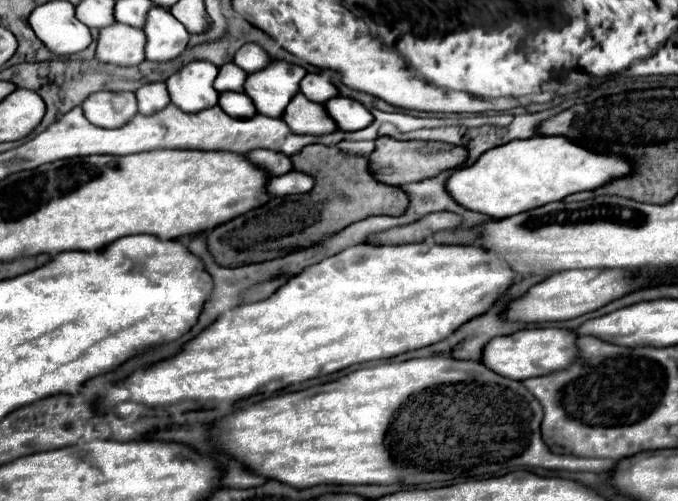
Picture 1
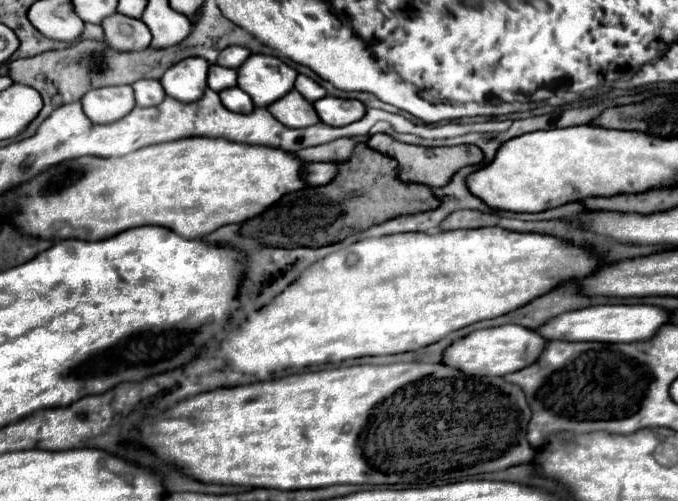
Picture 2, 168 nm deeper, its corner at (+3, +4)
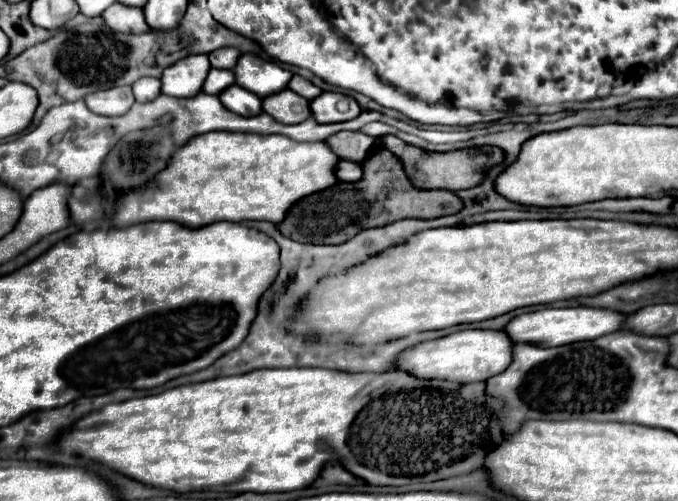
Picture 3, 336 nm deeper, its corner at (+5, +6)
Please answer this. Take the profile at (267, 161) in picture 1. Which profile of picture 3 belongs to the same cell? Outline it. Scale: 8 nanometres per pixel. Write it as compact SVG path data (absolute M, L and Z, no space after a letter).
M338 132L332 138L326 140L334 154L342 160L352 162L364 162L370 156L372 144L376 144L376 138L364 134L364 132Z

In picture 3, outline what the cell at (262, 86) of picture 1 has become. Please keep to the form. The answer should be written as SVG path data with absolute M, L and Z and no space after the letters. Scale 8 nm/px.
M242 54L238 58L234 74L238 86L252 90L260 98L284 90L292 78L292 72L280 68L276 62L264 60L254 54Z

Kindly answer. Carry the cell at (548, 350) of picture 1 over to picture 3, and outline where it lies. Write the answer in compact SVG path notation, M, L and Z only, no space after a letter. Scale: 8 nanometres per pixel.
M462 330L444 338L426 340L400 352L396 370L408 370L416 378L448 378L450 382L486 382L508 368L514 342L502 330Z

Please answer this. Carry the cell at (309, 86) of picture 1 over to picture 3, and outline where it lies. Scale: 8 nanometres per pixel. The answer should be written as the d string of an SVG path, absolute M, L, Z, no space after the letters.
M292 76L292 82L288 84L288 88L290 90L294 90L296 94L300 94L300 96L304 96L304 98L308 98L308 100L312 100L312 98L316 98L322 90L318 88L318 86L314 86L310 80L306 80L306 78L302 78L302 76Z

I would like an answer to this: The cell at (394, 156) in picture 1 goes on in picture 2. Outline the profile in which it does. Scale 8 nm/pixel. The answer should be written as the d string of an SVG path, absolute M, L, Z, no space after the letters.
M374 134L368 140L368 146L372 146L374 150L392 156L400 170L398 170L398 178L402 182L418 182L418 184L426 184L430 188L438 188L444 186L450 176L468 164L478 164L482 160L482 152L478 146L442 146L442 148L424 148L424 146L414 146L414 144L402 144L394 138L390 138L388 134Z

